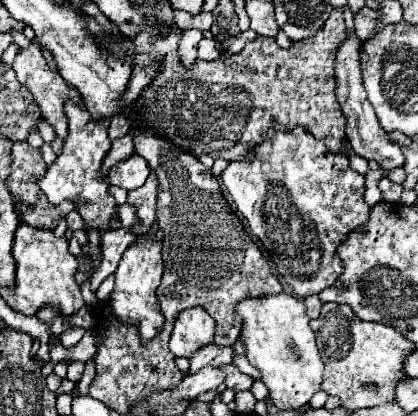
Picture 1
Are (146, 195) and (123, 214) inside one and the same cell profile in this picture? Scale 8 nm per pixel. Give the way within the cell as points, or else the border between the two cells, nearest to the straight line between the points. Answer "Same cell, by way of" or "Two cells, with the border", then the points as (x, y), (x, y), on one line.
Two cells, with the border (127, 202), (130, 205), (134, 206), (137, 210), (137, 215), (141, 220), (141, 224)

